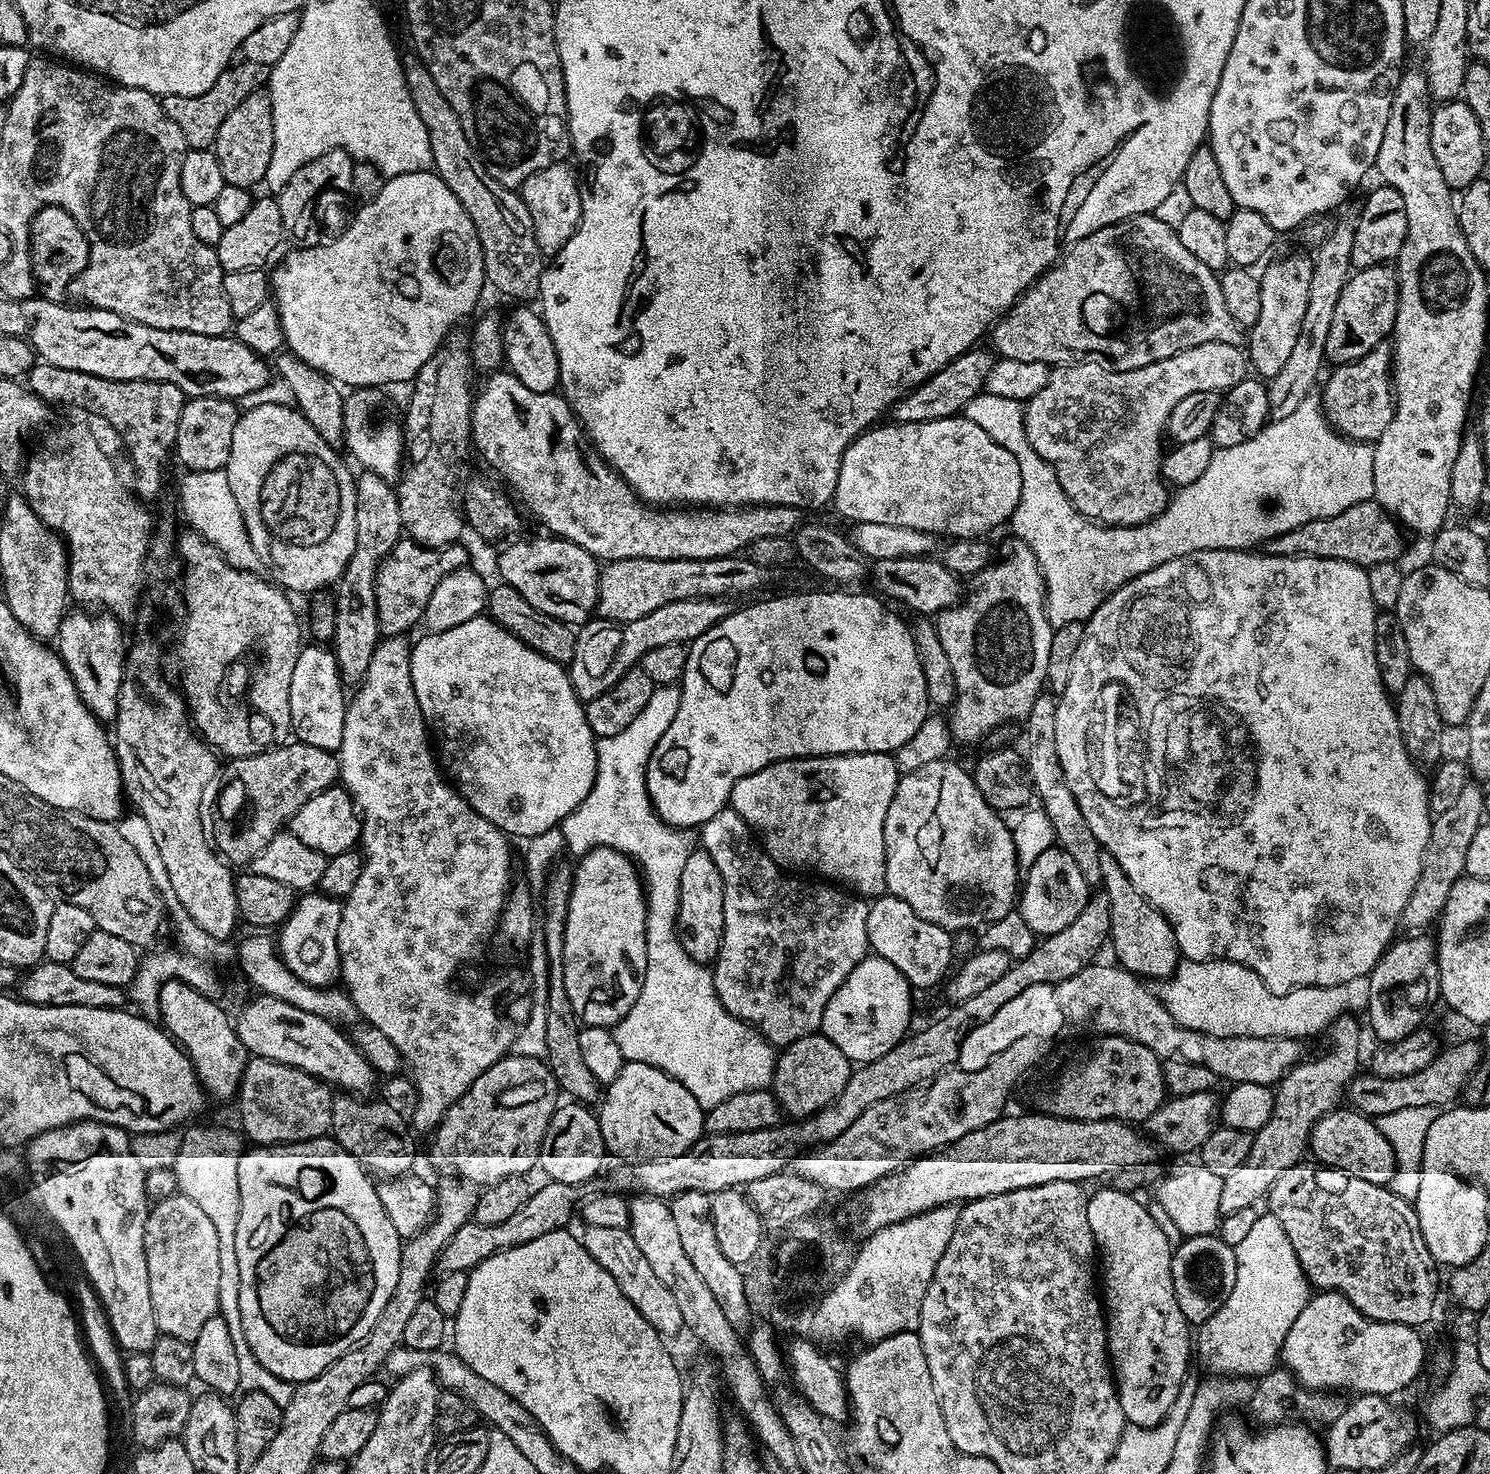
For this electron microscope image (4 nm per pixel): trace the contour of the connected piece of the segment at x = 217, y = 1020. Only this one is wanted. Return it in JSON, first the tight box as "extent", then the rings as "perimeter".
{"extent":[159,980,250,1100],"perimeter":[[[168,980],[160,987],[160,1014],[159,1019],[169,1036],[181,1045],[187,1052],[190,1062],[196,1071],[196,1077],[200,1080],[200,1085],[204,1087],[205,1093],[216,1100],[228,1100],[237,1095],[240,1091],[240,1079],[244,1073],[244,1067],[248,1065],[250,1054],[242,1046],[242,1042],[236,1033],[236,1026],[231,1015],[227,1016],[222,1009],[216,1005],[217,1001],[213,997],[206,996],[189,984],[184,984],[181,980]]]}

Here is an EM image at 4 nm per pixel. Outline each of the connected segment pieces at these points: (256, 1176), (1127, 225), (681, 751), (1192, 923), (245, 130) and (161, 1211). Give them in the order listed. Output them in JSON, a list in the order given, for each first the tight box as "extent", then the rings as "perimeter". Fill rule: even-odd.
[{"extent":[234,1138,402,1385],"perimeter":[[[331,1138],[319,1140],[303,1140],[300,1144],[281,1144],[279,1146],[252,1146],[245,1151],[238,1162],[238,1198],[241,1199],[241,1209],[238,1210],[238,1228],[235,1235],[234,1247],[238,1258],[238,1306],[240,1307],[240,1321],[242,1330],[246,1334],[246,1342],[270,1370],[270,1374],[278,1374],[278,1378],[291,1380],[293,1385],[306,1382],[310,1378],[318,1378],[326,1366],[330,1366],[346,1350],[356,1347],[361,1340],[370,1334],[370,1326],[378,1322],[378,1314],[382,1314],[382,1306],[390,1302],[390,1294],[394,1294],[394,1286],[398,1282],[400,1269],[400,1249],[402,1241],[394,1230],[390,1218],[386,1218],[386,1210],[376,1193],[376,1184],[363,1164],[350,1153],[341,1148]]]},{"extent":[990,214,1246,372],"perimeter":[[[1154,214],[1146,216],[1131,216],[1125,220],[1119,220],[1117,224],[1102,226],[1102,230],[1094,230],[1086,238],[1082,238],[1076,244],[1071,245],[1063,253],[1062,259],[1053,264],[990,329],[991,347],[997,357],[1005,360],[1017,360],[1018,362],[1042,362],[1049,366],[1060,366],[1087,362],[1089,364],[1103,364],[1113,372],[1125,372],[1126,370],[1138,370],[1142,366],[1150,366],[1154,362],[1162,362],[1162,358],[1170,358],[1182,350],[1190,350],[1194,346],[1202,346],[1206,342],[1226,342],[1237,346],[1243,345],[1246,340],[1245,329],[1226,310],[1226,298],[1222,298],[1222,286],[1220,277],[1210,266],[1202,266],[1186,246],[1178,238],[1176,229],[1166,226]]]},{"extent":[644,590,930,829],"perimeter":[[[860,590],[832,591],[836,592],[800,592],[797,596],[776,596],[773,600],[760,600],[745,608],[737,607],[726,618],[722,618],[722,622],[710,626],[710,630],[692,641],[686,652],[684,676],[678,685],[678,714],[674,714],[674,722],[666,726],[666,734],[658,738],[644,773],[652,809],[665,824],[671,828],[699,829],[710,818],[714,818],[714,814],[729,807],[734,782],[738,782],[738,778],[746,778],[746,774],[754,774],[779,760],[799,760],[805,756],[848,756],[852,752],[892,754],[910,742],[914,734],[918,734],[922,722],[930,715],[930,705],[926,680],[922,678],[922,666],[918,662],[918,650],[914,650],[911,627],[907,623],[903,624],[879,595],[867,596],[864,592],[856,592]]]},{"extent":[1054,548,1434,993],"perimeter":[[[1219,548],[1219,549],[1218,549],[1218,550],[1198,550],[1198,551],[1197,551],[1197,552],[1191,552],[1191,553],[1190,553],[1190,554],[1182,554],[1182,555],[1181,555],[1181,556],[1175,556],[1175,558],[1174,558],[1174,559],[1172,559],[1172,560],[1171,560],[1171,561],[1170,561],[1170,562],[1162,562],[1162,566],[1158,566],[1158,567],[1157,567],[1157,568],[1155,568],[1155,569],[1154,569],[1154,570],[1150,570],[1150,571],[1149,571],[1149,572],[1147,572],[1147,573],[1146,573],[1146,574],[1142,574],[1142,575],[1141,575],[1141,576],[1139,576],[1139,577],[1138,577],[1138,578],[1134,578],[1134,579],[1133,579],[1133,580],[1128,580],[1128,581],[1127,581],[1127,582],[1126,582],[1126,583],[1124,583],[1124,584],[1123,584],[1123,586],[1121,586],[1121,587],[1120,587],[1120,588],[1117,588],[1117,589],[1116,589],[1116,591],[1115,591],[1115,592],[1113,592],[1113,593],[1112,593],[1112,595],[1111,595],[1111,596],[1109,596],[1109,597],[1107,597],[1107,598],[1105,598],[1105,599],[1104,599],[1104,601],[1102,601],[1102,603],[1100,603],[1100,605],[1099,605],[1099,606],[1098,606],[1098,607],[1097,607],[1097,608],[1096,608],[1096,613],[1094,613],[1094,614],[1093,614],[1093,616],[1092,616],[1092,617],[1091,617],[1091,618],[1089,618],[1089,620],[1087,620],[1087,622],[1086,622],[1086,623],[1085,623],[1085,624],[1084,624],[1084,637],[1083,637],[1083,638],[1082,638],[1082,642],[1081,642],[1081,643],[1080,643],[1080,644],[1079,644],[1079,645],[1078,645],[1078,654],[1074,654],[1074,662],[1073,662],[1073,663],[1072,663],[1072,667],[1071,667],[1071,669],[1070,669],[1070,683],[1069,683],[1069,684],[1068,684],[1068,685],[1067,685],[1067,686],[1066,686],[1066,690],[1062,690],[1062,691],[1061,691],[1061,692],[1060,692],[1060,693],[1058,693],[1058,699],[1057,699],[1057,702],[1056,702],[1056,729],[1055,729],[1055,737],[1054,737],[1054,738],[1055,738],[1055,740],[1057,740],[1057,742],[1058,742],[1058,762],[1062,762],[1062,770],[1063,770],[1063,771],[1064,771],[1064,781],[1065,781],[1065,782],[1066,782],[1066,783],[1067,783],[1067,784],[1068,784],[1068,785],[1069,785],[1069,786],[1070,786],[1070,790],[1071,790],[1071,791],[1072,791],[1072,793],[1073,793],[1073,794],[1074,794],[1074,798],[1075,798],[1075,799],[1076,799],[1076,801],[1077,801],[1077,802],[1078,802],[1078,806],[1079,806],[1079,807],[1080,807],[1080,809],[1081,809],[1081,810],[1082,810],[1082,814],[1083,814],[1083,816],[1084,816],[1084,817],[1085,817],[1085,818],[1086,818],[1086,822],[1090,822],[1090,830],[1094,830],[1094,838],[1098,838],[1098,842],[1099,842],[1099,843],[1100,843],[1100,847],[1101,847],[1101,849],[1103,849],[1103,851],[1105,851],[1105,852],[1109,852],[1109,853],[1110,853],[1110,854],[1111,854],[1111,855],[1112,855],[1112,857],[1113,857],[1113,858],[1114,858],[1114,862],[1118,862],[1118,866],[1122,866],[1122,870],[1126,870],[1126,878],[1130,878],[1130,882],[1134,882],[1134,890],[1138,890],[1138,894],[1142,894],[1142,898],[1146,898],[1146,899],[1147,899],[1147,900],[1148,900],[1148,901],[1149,901],[1149,902],[1150,902],[1150,903],[1151,903],[1151,904],[1152,904],[1152,905],[1153,905],[1153,906],[1155,906],[1155,907],[1156,907],[1156,909],[1157,909],[1157,910],[1158,910],[1158,911],[1160,911],[1160,913],[1162,913],[1162,914],[1163,914],[1163,915],[1164,915],[1164,916],[1165,916],[1165,917],[1166,917],[1166,919],[1168,919],[1168,921],[1169,921],[1169,922],[1170,922],[1170,926],[1171,926],[1171,927],[1172,927],[1172,929],[1173,929],[1173,930],[1174,930],[1174,938],[1175,938],[1175,939],[1176,939],[1176,945],[1177,945],[1177,946],[1179,946],[1179,947],[1180,947],[1180,955],[1181,955],[1181,957],[1183,957],[1183,959],[1186,959],[1186,960],[1193,960],[1193,961],[1194,961],[1194,962],[1206,962],[1206,961],[1207,961],[1207,960],[1229,960],[1229,961],[1230,961],[1230,962],[1234,962],[1234,963],[1235,963],[1235,964],[1241,964],[1241,965],[1242,965],[1242,966],[1246,966],[1246,967],[1247,967],[1247,968],[1249,968],[1249,969],[1250,969],[1250,970],[1254,970],[1254,974],[1258,974],[1258,978],[1262,978],[1262,982],[1263,982],[1263,983],[1264,983],[1264,985],[1266,985],[1266,987],[1267,987],[1267,988],[1269,988],[1269,990],[1271,990],[1271,991],[1272,991],[1272,992],[1278,992],[1278,993],[1282,993],[1282,992],[1292,992],[1292,991],[1294,991],[1294,989],[1295,989],[1295,988],[1325,988],[1325,987],[1326,987],[1326,986],[1338,986],[1338,985],[1339,985],[1339,984],[1341,984],[1341,983],[1342,983],[1342,982],[1350,982],[1350,978],[1358,978],[1358,977],[1359,977],[1359,976],[1367,976],[1367,975],[1368,975],[1368,973],[1369,973],[1369,972],[1371,972],[1371,970],[1372,970],[1372,968],[1373,968],[1373,967],[1374,967],[1374,965],[1376,965],[1376,963],[1377,963],[1377,962],[1378,962],[1378,961],[1379,961],[1379,960],[1380,960],[1380,956],[1381,956],[1381,954],[1383,954],[1383,952],[1384,952],[1384,951],[1386,951],[1386,950],[1387,950],[1387,948],[1388,948],[1388,946],[1389,946],[1389,944],[1391,944],[1391,943],[1393,943],[1393,940],[1394,940],[1394,937],[1395,937],[1395,936],[1396,936],[1396,935],[1397,935],[1397,933],[1396,933],[1396,934],[1395,934],[1395,932],[1398,932],[1398,929],[1399,929],[1399,928],[1400,928],[1400,915],[1401,915],[1401,914],[1402,914],[1402,910],[1406,910],[1406,902],[1410,902],[1410,894],[1414,894],[1414,886],[1415,886],[1415,885],[1416,885],[1416,883],[1417,883],[1417,882],[1418,882],[1418,874],[1419,874],[1419,873],[1420,873],[1420,871],[1421,871],[1421,870],[1422,870],[1422,858],[1423,858],[1423,857],[1424,857],[1424,851],[1425,851],[1425,850],[1426,850],[1426,842],[1427,842],[1427,841],[1428,841],[1428,839],[1429,839],[1429,838],[1430,838],[1430,830],[1431,830],[1431,829],[1432,829],[1432,821],[1433,821],[1433,819],[1434,819],[1434,817],[1433,817],[1433,814],[1432,814],[1432,812],[1431,812],[1431,811],[1430,811],[1430,809],[1429,809],[1429,808],[1428,808],[1428,785],[1429,785],[1429,781],[1428,781],[1428,780],[1427,780],[1427,779],[1426,779],[1426,776],[1425,776],[1425,773],[1424,773],[1424,772],[1423,772],[1423,771],[1421,771],[1421,769],[1419,769],[1419,768],[1417,768],[1417,766],[1416,766],[1416,763],[1415,763],[1415,762],[1413,762],[1413,761],[1412,761],[1412,759],[1411,759],[1411,758],[1410,758],[1410,754],[1409,754],[1409,753],[1408,753],[1408,751],[1407,751],[1407,750],[1406,750],[1406,746],[1405,746],[1405,745],[1404,745],[1404,739],[1403,739],[1403,738],[1402,738],[1402,734],[1401,734],[1401,733],[1400,733],[1400,727],[1399,727],[1399,726],[1398,726],[1398,718],[1397,718],[1397,717],[1396,717],[1396,705],[1395,705],[1395,703],[1394,703],[1394,700],[1393,700],[1393,697],[1392,697],[1392,696],[1391,696],[1391,695],[1390,695],[1390,694],[1389,694],[1389,693],[1388,693],[1388,691],[1386,691],[1386,689],[1384,689],[1384,683],[1383,683],[1383,682],[1382,682],[1382,678],[1381,678],[1381,677],[1380,677],[1380,675],[1379,675],[1379,674],[1378,674],[1378,662],[1377,662],[1377,661],[1376,661],[1376,659],[1375,659],[1375,658],[1374,658],[1374,646],[1375,646],[1375,645],[1376,645],[1376,635],[1375,635],[1375,634],[1374,634],[1374,626],[1375,626],[1375,625],[1376,625],[1376,618],[1377,618],[1377,615],[1378,615],[1378,609],[1377,609],[1377,607],[1376,607],[1376,603],[1374,603],[1374,602],[1373,602],[1373,601],[1372,601],[1372,599],[1371,599],[1371,598],[1370,598],[1370,578],[1369,578],[1369,577],[1368,577],[1368,573],[1367,573],[1367,571],[1365,571],[1365,569],[1363,569],[1363,568],[1360,568],[1360,567],[1358,567],[1358,566],[1357,566],[1357,565],[1356,565],[1356,564],[1351,564],[1351,563],[1350,563],[1350,562],[1342,562],[1342,561],[1341,561],[1341,560],[1335,560],[1335,559],[1334,559],[1334,558],[1310,558],[1310,557],[1309,557],[1309,556],[1270,556],[1270,555],[1267,555],[1267,554],[1265,554],[1265,553],[1264,553],[1264,552],[1263,552],[1263,551],[1260,551],[1260,550],[1241,550],[1241,549],[1238,549],[1238,548]],[[1110,678],[1119,678],[1119,679],[1120,679],[1120,680],[1128,680],[1128,684],[1132,684],[1132,692],[1136,692],[1136,700],[1140,700],[1140,709],[1141,709],[1141,710],[1146,710],[1146,711],[1147,711],[1147,712],[1148,712],[1148,725],[1149,725],[1149,726],[1150,726],[1150,730],[1149,730],[1149,731],[1148,731],[1148,736],[1149,736],[1149,737],[1150,737],[1150,738],[1151,738],[1151,739],[1152,739],[1152,742],[1154,742],[1154,750],[1156,750],[1156,752],[1154,752],[1154,756],[1156,756],[1156,754],[1158,754],[1158,756],[1162,756],[1162,754],[1160,754],[1160,752],[1162,752],[1162,746],[1158,746],[1158,744],[1156,744],[1156,742],[1158,742],[1158,738],[1160,738],[1160,736],[1162,736],[1162,730],[1160,730],[1160,728],[1162,728],[1162,724],[1166,724],[1166,730],[1168,730],[1168,732],[1166,732],[1166,734],[1168,734],[1168,740],[1170,740],[1170,746],[1172,746],[1172,744],[1174,744],[1174,742],[1172,742],[1172,740],[1182,740],[1182,768],[1178,768],[1178,770],[1176,770],[1176,776],[1174,776],[1174,770],[1170,770],[1170,776],[1172,776],[1172,778],[1170,778],[1170,780],[1172,780],[1172,782],[1170,782],[1170,796],[1174,796],[1174,802],[1172,802],[1172,798],[1170,798],[1170,804],[1148,804],[1148,805],[1146,805],[1146,807],[1144,807],[1144,808],[1140,808],[1140,809],[1139,809],[1139,810],[1138,810],[1138,811],[1136,811],[1136,812],[1120,812],[1120,811],[1118,811],[1118,810],[1117,810],[1117,809],[1116,809],[1116,808],[1112,808],[1112,807],[1110,807],[1110,805],[1108,805],[1108,800],[1103,800],[1103,798],[1101,798],[1101,797],[1100,797],[1100,796],[1095,796],[1095,794],[1090,794],[1090,790],[1091,790],[1091,788],[1092,788],[1092,780],[1088,780],[1088,775],[1086,775],[1086,770],[1085,770],[1085,768],[1084,768],[1084,731],[1082,731],[1082,726],[1081,726],[1081,725],[1080,725],[1080,721],[1081,721],[1081,719],[1082,719],[1082,714],[1088,714],[1088,713],[1091,713],[1091,706],[1093,706],[1093,704],[1094,704],[1094,703],[1093,703],[1093,695],[1094,695],[1094,694],[1095,694],[1095,693],[1096,693],[1096,692],[1097,692],[1097,689],[1099,689],[1099,688],[1100,688],[1100,684],[1104,684],[1104,680],[1109,680],[1109,679],[1110,679]],[[1292,852],[1298,852],[1298,854],[1296,854],[1296,856],[1298,856],[1298,858],[1300,858],[1300,854],[1302,854],[1302,852],[1304,852],[1304,856],[1306,856],[1306,854],[1308,854],[1308,856],[1310,856],[1310,854],[1312,854],[1312,852],[1314,852],[1314,858],[1312,858],[1312,862],[1308,862],[1308,870],[1306,870],[1306,876],[1304,876],[1304,880],[1306,880],[1306,886],[1300,886],[1300,888],[1306,888],[1306,890],[1300,890],[1300,892],[1306,892],[1306,894],[1300,894],[1300,902],[1292,902]],[[1320,908],[1328,908],[1328,911],[1336,911],[1336,912],[1340,912],[1340,913],[1341,913],[1341,919],[1342,919],[1342,920],[1344,920],[1344,924],[1340,924],[1340,932],[1328,932],[1328,924],[1324,924],[1324,920],[1320,920],[1320,928],[1304,928],[1304,924],[1316,924],[1316,920],[1312,920],[1312,916],[1318,916],[1318,915],[1319,915],[1319,913],[1320,913]]]},{"extent":[214,90,274,190],"perimeter":[[[261,90],[259,92],[255,92],[254,94],[250,94],[250,98],[246,98],[243,102],[239,104],[226,117],[226,122],[222,122],[222,126],[218,129],[218,138],[216,139],[216,143],[214,145],[214,153],[217,158],[218,163],[221,166],[222,178],[224,179],[224,183],[233,184],[234,186],[242,186],[243,188],[247,188],[249,190],[255,189],[255,184],[258,185],[263,181],[264,175],[266,174],[266,166],[270,166],[270,154],[274,150],[274,110],[272,109],[272,99],[270,98],[270,94],[267,90]]]},{"extent":[144,1194,220,1342],"perimeter":[[[181,1194],[155,1201],[146,1218],[144,1253],[157,1333],[189,1342],[196,1340],[198,1330],[220,1311],[218,1235],[209,1216],[196,1202]]]}]

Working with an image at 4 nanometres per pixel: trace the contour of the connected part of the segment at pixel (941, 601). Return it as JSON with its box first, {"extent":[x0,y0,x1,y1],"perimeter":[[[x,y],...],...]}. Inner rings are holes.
{"extent":[870,556,962,618],"perimeter":[[[919,556],[918,558],[886,558],[885,560],[875,561],[870,568],[870,581],[877,593],[885,601],[893,602],[897,600],[900,604],[905,604],[910,611],[916,612],[912,614],[919,614],[924,618],[935,617],[937,612],[953,608],[959,604],[962,599],[962,588],[960,592],[960,584],[962,584],[961,577],[956,576],[950,570],[946,570],[944,564],[936,558],[927,558]]]}

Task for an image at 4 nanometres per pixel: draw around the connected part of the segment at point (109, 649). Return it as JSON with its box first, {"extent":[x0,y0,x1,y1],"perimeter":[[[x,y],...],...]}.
{"extent":[54,610,126,721],"perimeter":[[[88,610],[69,611],[60,624],[58,634],[54,637],[55,651],[60,653],[64,671],[72,679],[72,687],[82,698],[83,707],[95,714],[97,721],[115,721],[118,710],[118,694],[124,677],[126,663],[126,643],[124,632],[120,629],[121,621],[111,614],[93,614]]]}

